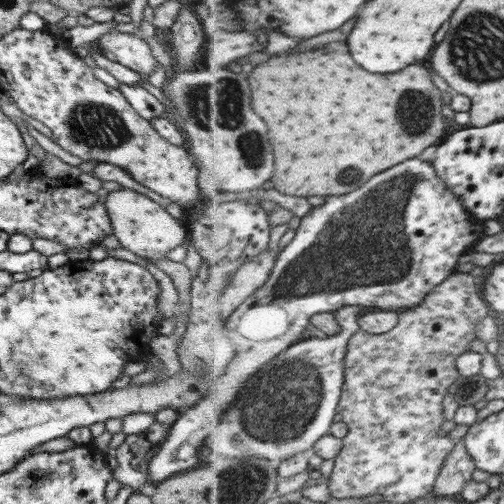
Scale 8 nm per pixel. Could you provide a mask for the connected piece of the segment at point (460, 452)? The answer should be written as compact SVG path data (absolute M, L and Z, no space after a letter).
M463 442L458 443L454 454L450 454L446 466L442 468L442 474L438 478L436 496L450 497L456 494L463 494L468 482L474 480L475 470L474 456L470 455L470 450Z

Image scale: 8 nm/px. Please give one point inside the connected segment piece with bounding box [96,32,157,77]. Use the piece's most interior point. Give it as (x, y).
(131, 50)

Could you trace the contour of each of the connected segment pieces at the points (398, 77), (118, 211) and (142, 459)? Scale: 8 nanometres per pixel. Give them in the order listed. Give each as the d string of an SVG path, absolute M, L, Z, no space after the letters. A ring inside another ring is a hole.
M332 42L332 44L324 46L322 50L310 50L306 54L304 52L302 54L300 52L292 52L290 56L274 56L270 62L264 62L260 68L256 68L252 72L250 82L254 86L254 108L258 110L258 114L262 114L262 118L266 118L266 122L270 122L270 138L272 138L276 150L278 150L278 174L274 178L274 184L284 194L304 196L306 198L308 196L350 194L350 192L358 190L362 186L362 182L368 182L372 176L376 176L376 174L380 174L384 170L388 170L388 168L392 169L401 165L410 159L420 157L420 154L428 149L429 146L436 145L437 142L446 142L446 136L448 138L452 134L450 118L446 118L446 94L434 84L432 74L430 74L430 70L426 66L416 66L414 64L414 66L408 66L406 70L398 72L398 74L372 74L370 70L362 68L354 60L354 56L350 54L348 44L344 44L344 42Z
M124 187L121 190L110 191L105 196L105 207L111 220L113 234L118 238L120 245L139 257L154 261L168 259L168 252L176 246L186 244L190 239L186 222L174 219L165 207L134 189Z
M152 423L140 434L129 434L116 449L114 455L118 466L113 477L122 487L130 487L134 492L150 492L148 486L148 463L160 451L167 439L171 426L168 423Z

